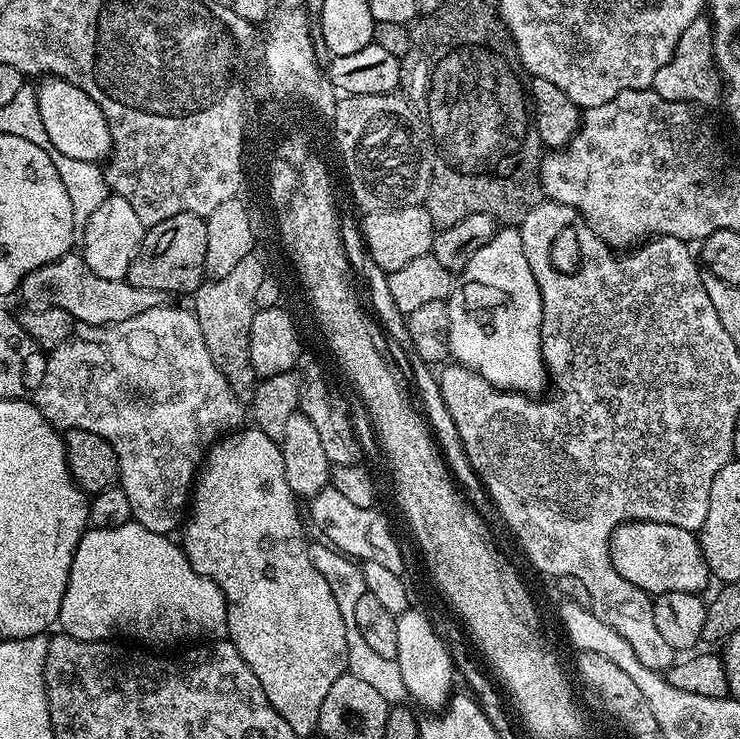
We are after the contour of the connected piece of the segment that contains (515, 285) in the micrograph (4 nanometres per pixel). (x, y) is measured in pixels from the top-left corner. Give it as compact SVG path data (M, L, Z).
M504 226L495 234L494 238L490 238L490 242L486 242L486 246L482 246L482 250L478 250L478 254L474 254L474 258L470 258L470 262L459 273L458 279L455 281L452 295L446 301L450 310L450 342L448 350L451 359L455 363L462 364L466 368L472 368L482 378L486 378L486 382L490 382L493 388L507 390L510 392L523 392L525 394L540 394L540 392L549 383L550 377L548 369L544 366L542 358L542 338L540 331L542 330L542 298L538 290L538 282L534 282L534 274L530 270L530 262L526 262L526 254L522 250L522 234L519 227Z

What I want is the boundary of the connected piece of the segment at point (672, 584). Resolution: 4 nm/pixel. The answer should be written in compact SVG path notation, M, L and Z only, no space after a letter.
M629 520L626 524L618 525L612 532L610 558L614 562L614 570L618 570L626 582L634 582L634 586L656 596L667 592L700 594L710 581L699 535L666 522Z

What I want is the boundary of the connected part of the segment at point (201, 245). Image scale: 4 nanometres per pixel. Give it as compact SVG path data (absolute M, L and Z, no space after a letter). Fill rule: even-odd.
M183 212L174 214L162 222L151 225L145 231L138 246L138 254L130 262L127 281L146 290L158 290L175 294L175 292L195 293L205 283L206 266L206 219L198 214Z

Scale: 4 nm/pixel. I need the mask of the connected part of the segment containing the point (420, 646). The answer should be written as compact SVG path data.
M409 608L396 619L398 654L396 661L405 681L409 697L426 710L441 709L451 699L452 682L456 669L447 643L443 642L429 618L422 612Z

